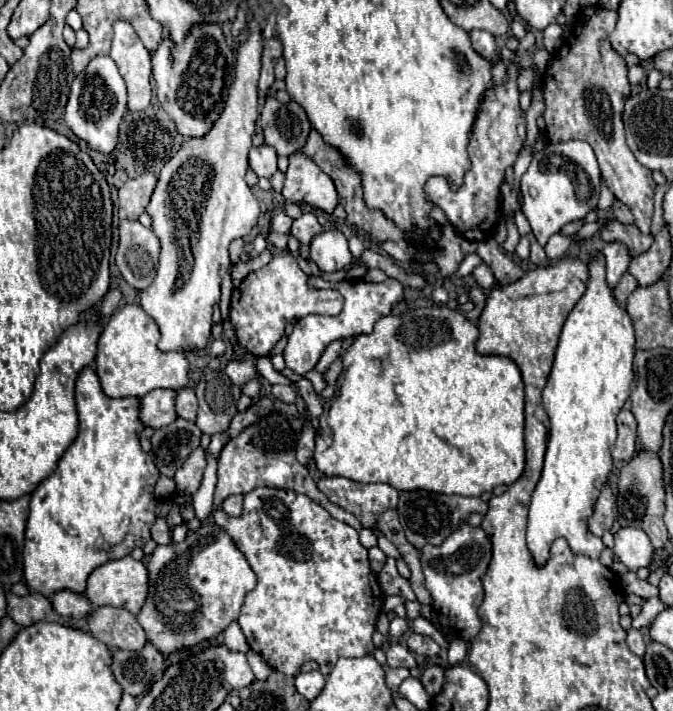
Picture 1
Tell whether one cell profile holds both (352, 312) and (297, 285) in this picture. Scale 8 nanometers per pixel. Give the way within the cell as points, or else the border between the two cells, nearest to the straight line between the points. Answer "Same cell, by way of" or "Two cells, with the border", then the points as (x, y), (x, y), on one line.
Two cells, with the border (296, 322), (310, 314), (339, 315), (344, 307), (344, 299), (340, 291), (311, 287), (308, 284), (308, 277)

